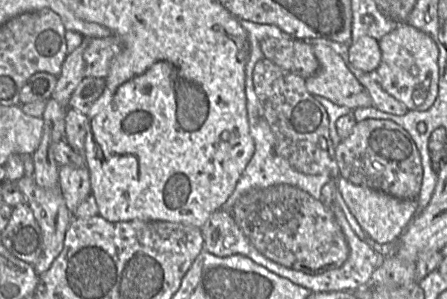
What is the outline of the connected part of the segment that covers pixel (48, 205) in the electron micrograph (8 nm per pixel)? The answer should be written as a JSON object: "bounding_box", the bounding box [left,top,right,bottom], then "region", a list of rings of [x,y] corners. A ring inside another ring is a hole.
{"bounding_box":[16,176,72,276],"region":[[[23,176],[16,182],[23,193],[26,205],[33,211],[43,235],[43,252],[33,267],[41,276],[61,253],[72,213],[59,186],[43,188],[32,176]]]}

